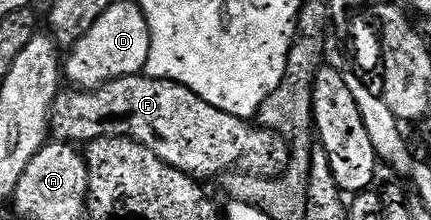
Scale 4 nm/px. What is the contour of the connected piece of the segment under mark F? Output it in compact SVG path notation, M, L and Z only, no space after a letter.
M146 73L118 78L96 90L64 89L51 109L50 133L54 141L72 144L90 144L96 138L132 138L165 164L196 180L218 179L236 167L249 174L277 178L291 163L291 145L277 132L221 112L189 88L149 78Z

